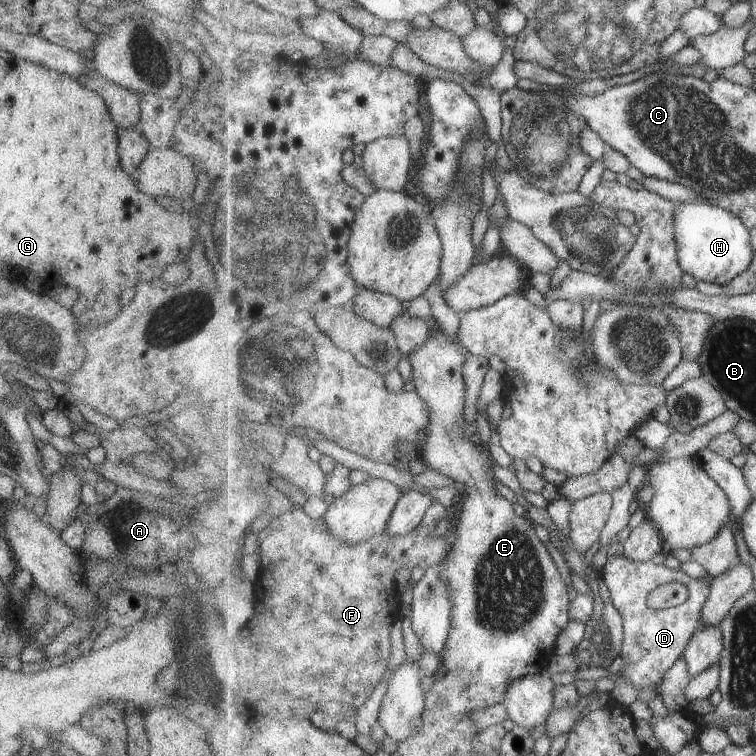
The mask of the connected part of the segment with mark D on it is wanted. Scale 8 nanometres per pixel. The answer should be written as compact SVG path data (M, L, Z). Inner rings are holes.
M622 554L621 556L611 557L603 568L602 577L611 594L611 600L614 606L624 617L624 642L622 645L621 656L625 659L625 666L619 672L622 676L621 681L632 685L638 691L646 687L655 687L657 683L663 683L665 674L675 665L675 662L682 658L690 639L697 633L702 624L702 611L706 603L710 600L712 594L712 584L705 578L695 578L686 574L682 569L674 570L670 567L654 564L652 561L645 563L632 562ZM677 581L685 584L690 590L689 598L680 606L674 609L655 610L647 604L647 598L652 590L657 586Z

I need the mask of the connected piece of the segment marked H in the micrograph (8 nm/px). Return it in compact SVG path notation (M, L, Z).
M703 201L679 203L674 216L679 263L695 280L715 283L725 289L751 265L755 254L751 229L738 215Z

